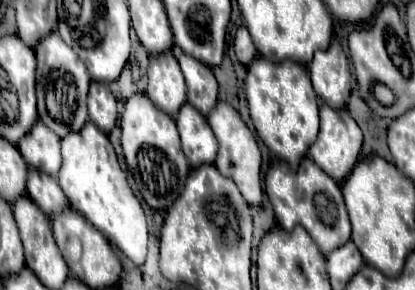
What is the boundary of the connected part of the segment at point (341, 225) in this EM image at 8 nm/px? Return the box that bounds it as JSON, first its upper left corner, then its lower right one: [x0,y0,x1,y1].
[266,158,350,256]

